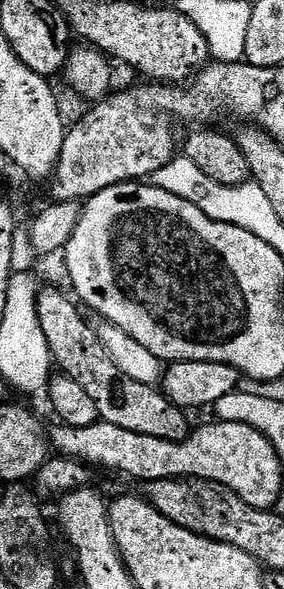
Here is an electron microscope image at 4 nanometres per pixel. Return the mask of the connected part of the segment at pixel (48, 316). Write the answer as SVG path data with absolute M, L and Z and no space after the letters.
M46 289L38 298L38 315L41 320L41 327L50 345L50 352L55 363L62 365L61 373L65 377L76 380L80 384L82 394L90 397L94 401L94 406L98 409L97 417L108 424L116 424L116 428L128 428L128 432L140 432L144 436L160 436L161 438L173 438L182 440L187 437L186 430L187 411L182 407L174 405L161 389L140 384L140 380L132 380L132 376L124 376L120 368L108 356L104 344L100 340L97 329L93 325L86 323L86 318L61 294L58 290Z

